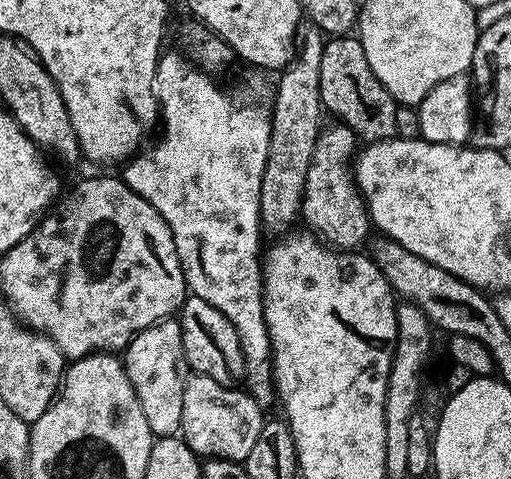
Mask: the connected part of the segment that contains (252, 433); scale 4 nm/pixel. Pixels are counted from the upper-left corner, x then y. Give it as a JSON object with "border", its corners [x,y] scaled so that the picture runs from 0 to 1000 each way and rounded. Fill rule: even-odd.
{"border":[[[378,779],[362,787],[350,910],[387,956],[427,954],[477,967],[483,950],[491,950],[491,933],[499,933],[499,916],[507,916],[507,900],[519,889],[523,871],[511,862],[517,862],[513,848],[503,846],[477,810],[436,808],[436,800],[421,800],[421,791],[405,783]]]}

